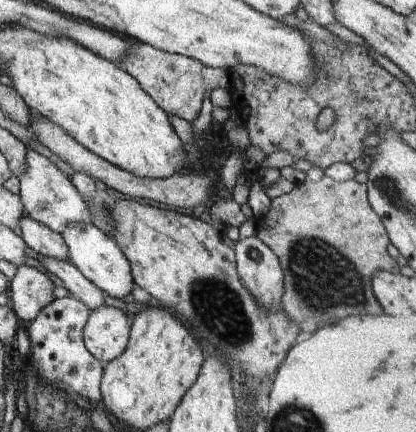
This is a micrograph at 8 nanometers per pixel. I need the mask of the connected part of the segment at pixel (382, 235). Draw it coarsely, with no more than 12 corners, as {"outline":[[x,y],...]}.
{"outline":[[355,178],[306,179],[254,232],[302,334],[380,314],[400,273]]}

